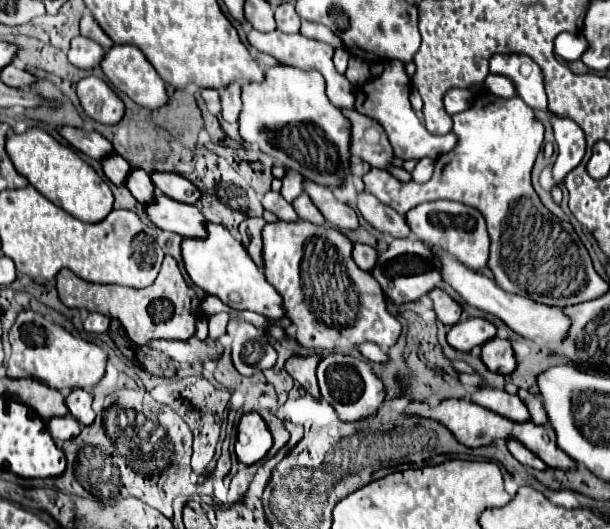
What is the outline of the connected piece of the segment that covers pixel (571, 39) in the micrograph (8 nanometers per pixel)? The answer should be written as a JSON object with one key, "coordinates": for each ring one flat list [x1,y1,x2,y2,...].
{"coordinates":[[562,33,554,40,554,53,566,61,576,61,588,49,588,41,582,33]]}

